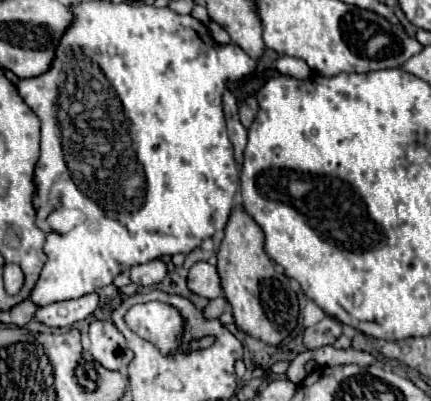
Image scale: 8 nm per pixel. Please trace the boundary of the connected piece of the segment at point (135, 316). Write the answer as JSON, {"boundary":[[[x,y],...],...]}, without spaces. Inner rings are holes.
{"boundary":[[[160,302],[138,304],[130,308],[126,322],[138,336],[154,342],[164,354],[174,352],[176,336],[182,330],[182,316],[176,308]]]}

